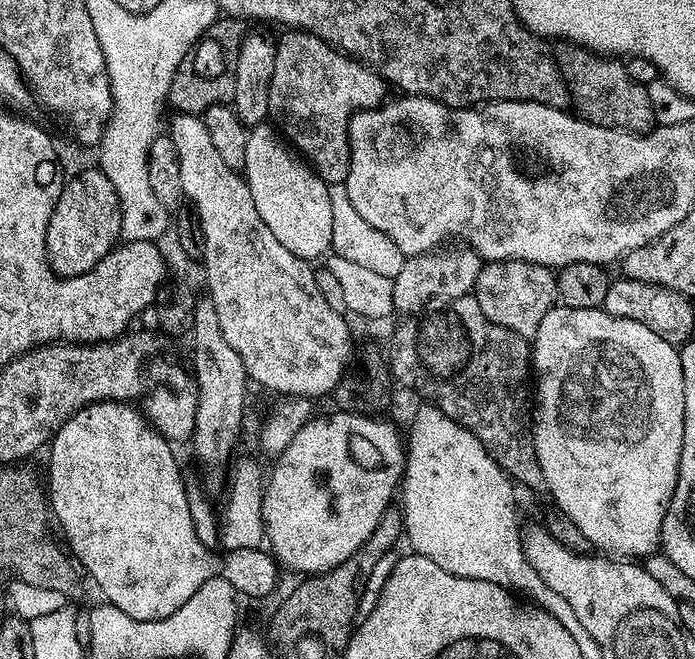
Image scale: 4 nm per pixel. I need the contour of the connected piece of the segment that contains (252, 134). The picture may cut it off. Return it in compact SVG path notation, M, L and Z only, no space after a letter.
M271 123L257 124L249 131L242 175L262 222L270 226L274 238L278 238L290 254L316 262L320 255L323 257L331 249L332 194L329 185L285 143Z

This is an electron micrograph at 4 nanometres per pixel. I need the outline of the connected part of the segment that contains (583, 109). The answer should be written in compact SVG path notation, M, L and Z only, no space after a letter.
M560 42L555 45L556 65L568 87L568 98L575 115L591 124L617 128L623 132L651 132L656 119L650 110L647 87L626 75L623 63L607 54L589 52L578 44Z

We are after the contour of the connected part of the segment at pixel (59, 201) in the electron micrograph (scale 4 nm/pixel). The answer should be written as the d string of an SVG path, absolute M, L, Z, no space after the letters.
M92 166L77 176L69 175L64 188L52 205L50 222L46 226L46 254L48 264L57 276L81 276L86 274L102 258L106 258L120 240L122 210L110 178Z

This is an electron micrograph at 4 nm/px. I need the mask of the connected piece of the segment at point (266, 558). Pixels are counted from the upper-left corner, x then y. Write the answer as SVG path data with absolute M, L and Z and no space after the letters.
M104 400L101 404L87 404L85 408L82 410L78 410L75 412L74 415L71 416L66 423L63 424L63 426L56 432L55 436L52 437L50 441L50 449L52 448L52 453L48 456L48 480L46 476L46 491L48 493L48 503L52 510L52 515L54 517L55 523L58 525L59 531L60 528L62 531L64 531L64 536L66 539L68 539L67 547L70 549L71 555L75 557L75 559L78 561L79 567L83 569L85 573L86 571L89 572L90 575L92 575L92 580L94 583L97 584L98 587L100 587L100 592L105 601L109 604L113 604L114 607L119 608L119 610L122 610L123 613L130 615L131 618L136 618L140 620L156 620L156 619L166 619L170 615L174 614L176 610L178 610L180 607L185 606L186 602L190 600L191 597L193 597L194 592L198 590L200 586L204 582L208 580L208 578L212 577L220 577L229 584L232 584L233 588L236 590L236 592L239 595L242 595L243 597L250 596L252 598L262 598L266 595L268 595L276 586L276 582L278 580L278 574L280 574L280 568L279 565L276 562L276 559L269 551L266 551L265 549L259 548L243 548L242 550L234 550L234 551L225 551L222 553L224 556L218 554L216 551L208 548L204 549L203 542L200 541L200 536L196 531L198 531L198 525L195 523L195 521L192 520L191 516L191 510L190 506L187 502L187 496L189 494L189 489L187 487L184 488L184 480L182 477L180 477L180 464L178 461L176 461L176 456L174 453L172 453L173 445L169 443L169 441L165 440L163 436L160 435L159 432L156 431L155 428L152 427L151 424L148 423L143 411L139 407L133 406L131 403L128 402L117 402L115 400Z

